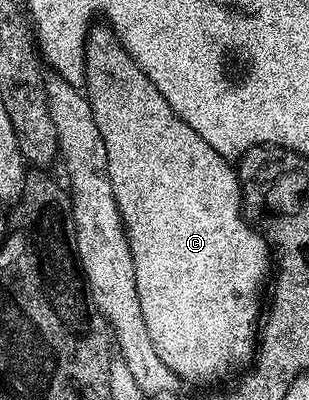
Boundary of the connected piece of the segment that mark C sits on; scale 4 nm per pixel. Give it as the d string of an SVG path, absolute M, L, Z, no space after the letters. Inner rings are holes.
M107 25L93 26L88 32L88 38L84 45L84 87L92 112L94 121L98 121L98 133L102 133L102 141L106 141L106 157L108 158L108 172L112 182L112 192L116 198L116 204L120 215L124 219L124 226L128 233L128 244L134 257L134 277L138 289L138 301L142 305L142 321L146 321L146 329L150 329L150 341L154 341L154 349L166 365L170 365L180 380L188 383L212 383L215 379L224 379L235 367L247 368L253 362L257 352L258 324L262 319L262 307L260 311L260 294L265 294L264 282L270 279L270 272L274 267L274 251L269 240L246 218L242 210L240 197L240 177L237 168L229 160L223 159L216 150L186 121L182 121L170 109L166 97L158 93L154 81L142 73L142 69L130 57L130 53L120 44L120 38L112 32Z

